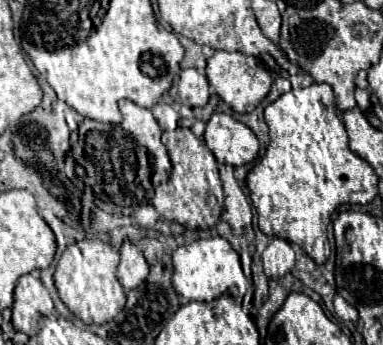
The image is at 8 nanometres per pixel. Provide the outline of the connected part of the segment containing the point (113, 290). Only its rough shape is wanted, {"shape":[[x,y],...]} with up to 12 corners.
{"shape":[[69,245],[55,269],[67,309],[87,325],[125,307],[119,251]]}

